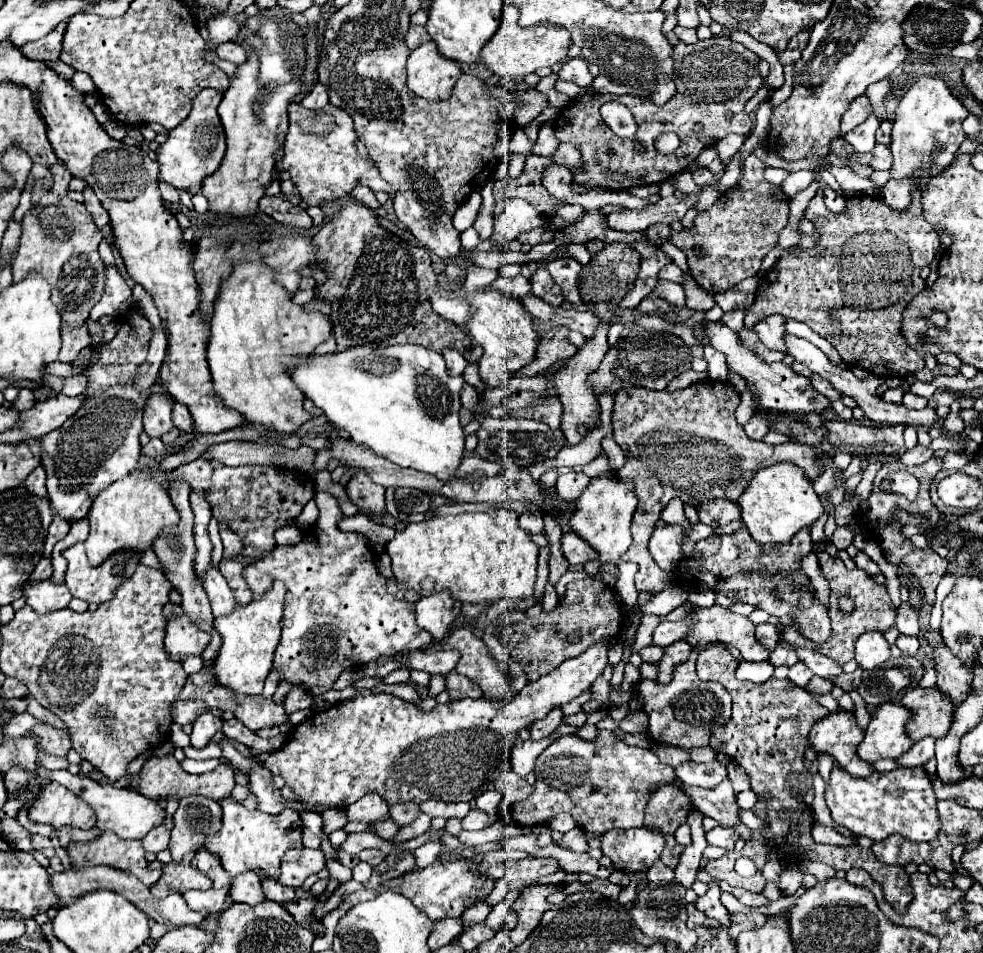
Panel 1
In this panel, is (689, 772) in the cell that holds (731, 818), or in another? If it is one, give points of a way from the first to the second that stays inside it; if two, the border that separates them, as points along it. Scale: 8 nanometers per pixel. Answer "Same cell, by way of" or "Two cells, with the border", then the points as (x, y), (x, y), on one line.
Two cells, with the border (682, 785), (695, 785), (711, 789), (721, 784), (721, 782), (727, 777)

